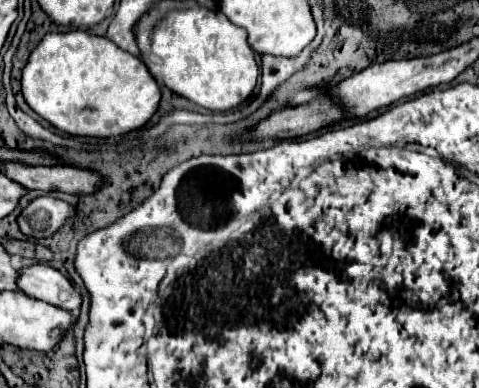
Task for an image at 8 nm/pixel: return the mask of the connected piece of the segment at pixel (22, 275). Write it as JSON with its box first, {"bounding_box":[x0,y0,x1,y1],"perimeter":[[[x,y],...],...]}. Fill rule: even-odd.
{"bounding_box":[18,265,80,311],"perimeter":[[[28,265],[18,271],[18,289],[34,299],[46,301],[66,311],[80,309],[80,293],[70,285],[70,281],[56,269],[48,265]]]}

